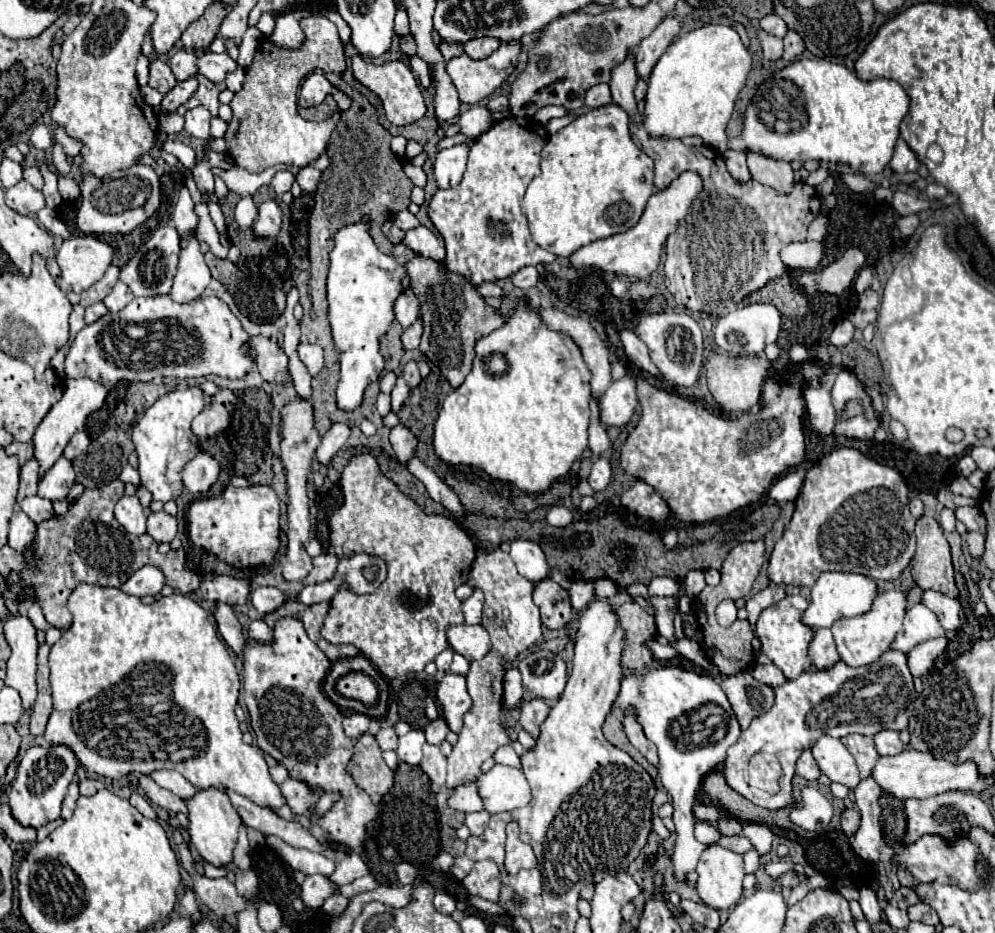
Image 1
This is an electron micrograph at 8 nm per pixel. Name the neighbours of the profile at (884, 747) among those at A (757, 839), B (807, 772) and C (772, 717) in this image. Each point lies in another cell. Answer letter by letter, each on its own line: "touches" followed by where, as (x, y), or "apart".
A: apart
B: apart
C: touches (885, 729)

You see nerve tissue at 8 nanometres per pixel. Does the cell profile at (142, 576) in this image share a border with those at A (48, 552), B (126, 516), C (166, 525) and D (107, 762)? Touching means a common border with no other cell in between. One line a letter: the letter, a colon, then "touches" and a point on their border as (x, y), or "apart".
A: touches (141, 567)
B: apart
C: apart
D: touches (130, 593)

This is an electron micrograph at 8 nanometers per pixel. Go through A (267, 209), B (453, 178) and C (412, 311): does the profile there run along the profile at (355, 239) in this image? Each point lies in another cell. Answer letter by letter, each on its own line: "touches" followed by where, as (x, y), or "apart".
A: apart
B: apart
C: touches (393, 306)

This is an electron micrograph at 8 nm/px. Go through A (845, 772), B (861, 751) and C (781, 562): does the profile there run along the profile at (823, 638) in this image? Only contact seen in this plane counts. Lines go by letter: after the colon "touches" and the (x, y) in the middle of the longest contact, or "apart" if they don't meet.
A: apart
B: apart
C: apart

